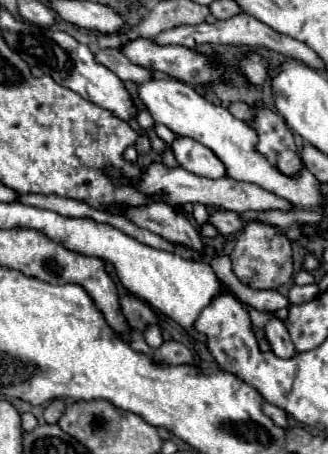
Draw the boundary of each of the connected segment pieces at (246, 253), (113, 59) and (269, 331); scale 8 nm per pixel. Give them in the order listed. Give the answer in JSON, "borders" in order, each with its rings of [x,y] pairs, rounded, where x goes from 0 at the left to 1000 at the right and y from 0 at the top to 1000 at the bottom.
{"borders":[[[[765,487],[723,518],[716,544],[704,553],[704,584],[723,615],[765,637],[845,637],[887,619],[893,570],[887,570],[887,531],[832,496]]],[[[296,108],[290,112],[290,134],[302,143],[320,143],[357,170],[369,170],[369,178],[436,183],[460,170],[454,152],[436,152],[436,148],[399,139],[363,108]]],[[[826,698],[808,716],[808,738],[814,738],[814,751],[820,751],[820,760],[845,786],[881,791],[905,778],[887,747],[881,747],[881,729],[857,703]]]]}

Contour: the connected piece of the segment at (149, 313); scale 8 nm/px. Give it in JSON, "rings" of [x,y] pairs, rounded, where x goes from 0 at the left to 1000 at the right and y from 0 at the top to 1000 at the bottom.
{"rings":[[[399,645],[369,650],[363,654],[363,672],[369,672],[369,689],[381,694],[381,703],[393,707],[393,716],[405,725],[436,729],[454,711],[473,711],[479,707],[473,685],[442,663],[430,663],[424,654],[412,654]]]}

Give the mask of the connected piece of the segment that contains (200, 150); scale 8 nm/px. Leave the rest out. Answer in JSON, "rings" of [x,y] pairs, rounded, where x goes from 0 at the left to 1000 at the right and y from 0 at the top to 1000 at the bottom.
{"rings":[[[540,302],[521,315],[521,333],[534,341],[534,355],[576,381],[631,394],[668,394],[686,385],[686,368],[655,346],[655,337],[582,302]]]}

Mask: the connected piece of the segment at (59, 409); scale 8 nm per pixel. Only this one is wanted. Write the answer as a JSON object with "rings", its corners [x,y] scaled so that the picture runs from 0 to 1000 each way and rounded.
{"rings":[[[186,879],[155,883],[155,888],[143,892],[143,901],[137,901],[137,927],[143,927],[143,932],[174,932],[174,927],[186,923],[192,905],[198,905],[198,888],[192,888]]]}

